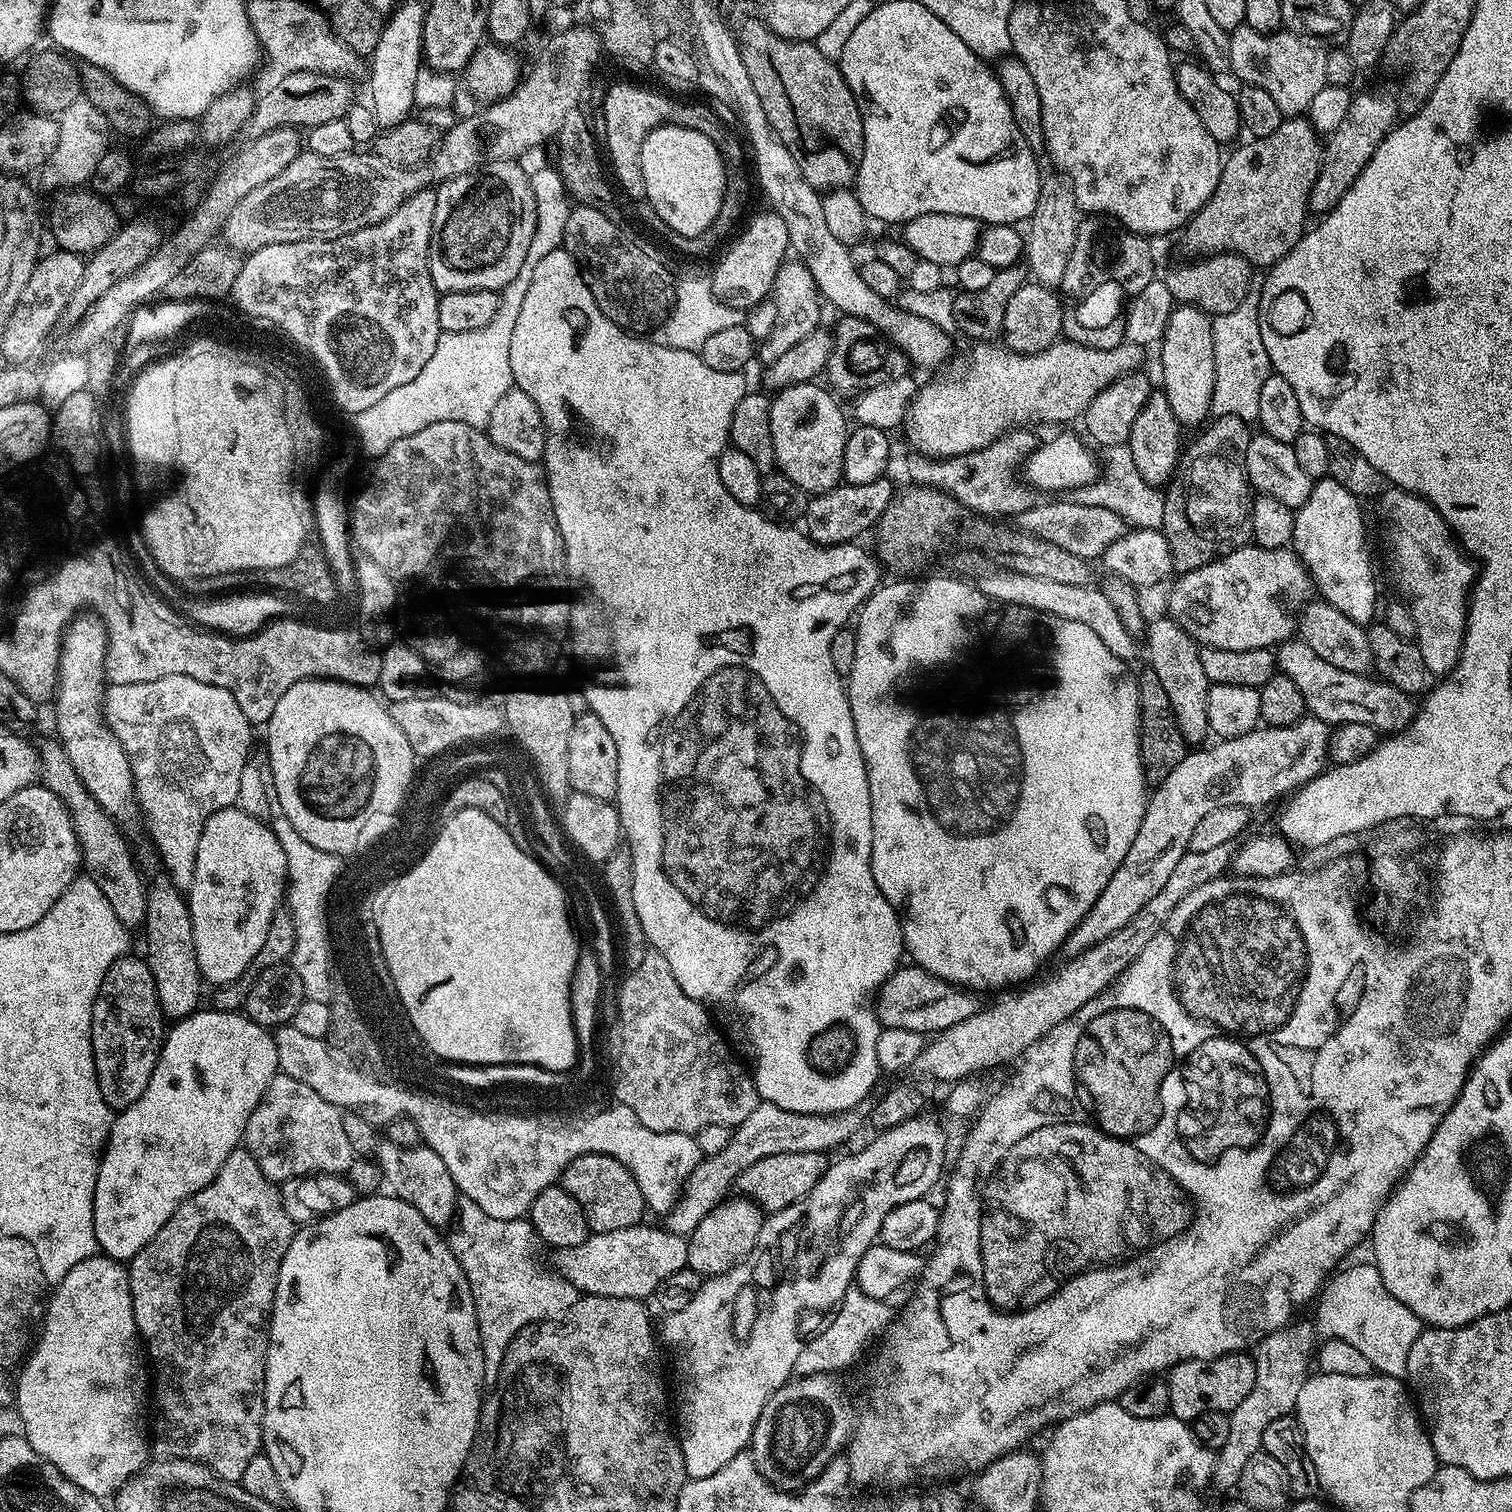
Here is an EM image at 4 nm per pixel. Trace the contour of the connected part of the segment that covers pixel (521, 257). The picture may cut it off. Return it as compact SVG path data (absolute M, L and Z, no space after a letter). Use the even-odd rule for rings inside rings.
M491 160L488 164L481 164L479 168L466 174L452 176L443 181L435 189L436 205L434 206L434 222L432 223L432 237L430 238L430 250L428 251L428 265L430 266L430 278L434 282L437 293L461 292L462 290L490 290L500 292L514 279L514 274L522 270L522 262L526 262L526 250L530 250L530 238L534 238L536 229L536 199L532 189L532 177L516 160Z

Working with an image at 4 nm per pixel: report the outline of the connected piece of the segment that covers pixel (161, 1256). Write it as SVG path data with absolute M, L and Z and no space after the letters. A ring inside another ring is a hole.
M241 1146L233 1150L230 1158L226 1158L226 1162L222 1162L222 1170L218 1170L218 1174L212 1181L208 1183L202 1190L198 1190L198 1194L194 1194L190 1199L182 1201L174 1210L172 1217L166 1222L166 1226L162 1226L162 1230L158 1230L158 1234L152 1239L149 1244L137 1254L133 1260L127 1265L128 1281L130 1282L130 1294L132 1295L132 1305L134 1306L134 1322L136 1323L136 1331L142 1337L143 1343L146 1345L146 1356L152 1364L156 1367L156 1377L151 1377L150 1384L154 1389L154 1404L156 1400L156 1420L154 1416L154 1436L164 1443L164 1448L169 1457L179 1458L182 1460L194 1460L197 1464L204 1465L205 1468L212 1469L217 1476L223 1480L231 1480L239 1482L242 1478L242 1473L246 1470L246 1465L250 1462L250 1458L261 1455L262 1452L262 1437L264 1435L264 1371L266 1370L266 1354L268 1353L268 1321L272 1314L272 1303L276 1297L276 1283L278 1282L278 1274L282 1266L282 1258L286 1254L286 1250L292 1241L292 1234L294 1225L292 1219L286 1214L286 1210L280 1201L280 1189L273 1181L266 1178L266 1174L262 1174L262 1170L258 1166L258 1162L254 1162L254 1158L248 1149Z

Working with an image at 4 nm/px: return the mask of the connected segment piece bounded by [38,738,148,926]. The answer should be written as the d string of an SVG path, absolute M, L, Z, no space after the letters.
M59 739L44 740L38 744L38 772L42 777L43 787L50 789L66 806L76 841L80 844L80 858L83 871L98 882L98 890L106 894L106 902L114 909L114 914L126 926L143 925L146 914L148 894L146 883L136 869L136 860L132 857L132 848L126 837L120 833L117 821L86 790L86 786L78 778L74 766L70 766L70 758L66 754Z

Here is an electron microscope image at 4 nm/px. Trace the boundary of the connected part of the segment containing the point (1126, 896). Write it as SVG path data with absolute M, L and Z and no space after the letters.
M1306 714L1290 726L1258 726L1238 738L1217 739L1212 742L1216 744L1209 743L1185 754L1182 762L1166 774L1164 781L1151 789L1144 805L1142 826L1138 826L1138 834L1134 834L1134 842L1130 850L1126 850L1122 866L1114 870L1110 882L1106 882L1106 890L1102 890L1086 918L1082 918L1080 925L1068 935L1067 943L1081 952L1122 930L1122 926L1126 926L1126 922L1130 922L1130 918L1162 890L1170 878L1170 870L1174 870L1189 851L1194 826L1198 826L1210 810L1235 804L1255 810L1275 800L1283 801L1319 776L1329 759L1329 733L1329 725Z

